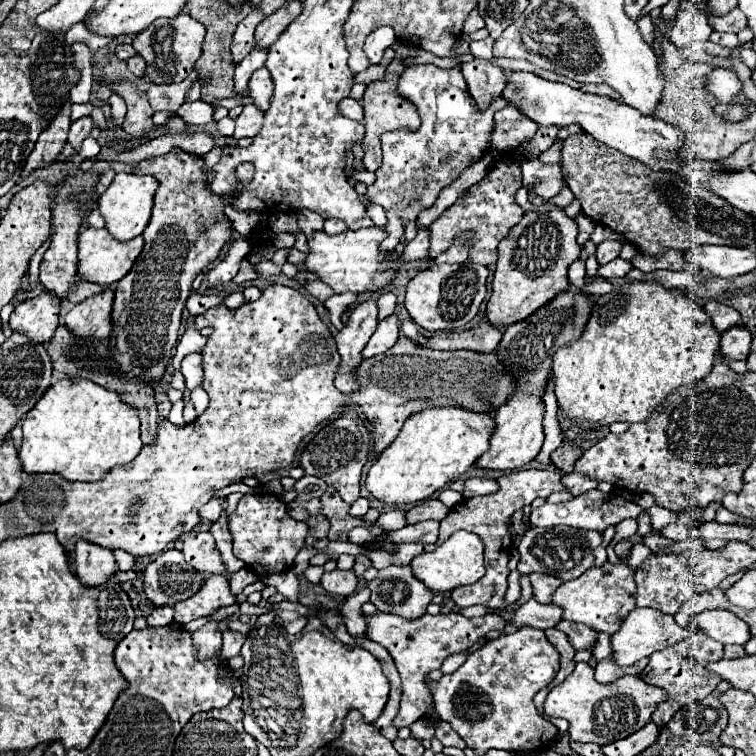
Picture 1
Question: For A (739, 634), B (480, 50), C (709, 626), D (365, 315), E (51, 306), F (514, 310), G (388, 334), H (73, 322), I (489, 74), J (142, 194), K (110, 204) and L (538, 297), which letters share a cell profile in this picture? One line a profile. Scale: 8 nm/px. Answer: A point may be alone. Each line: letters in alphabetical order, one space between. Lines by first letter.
A C
B
D
E
F L
G
H
I
J K

